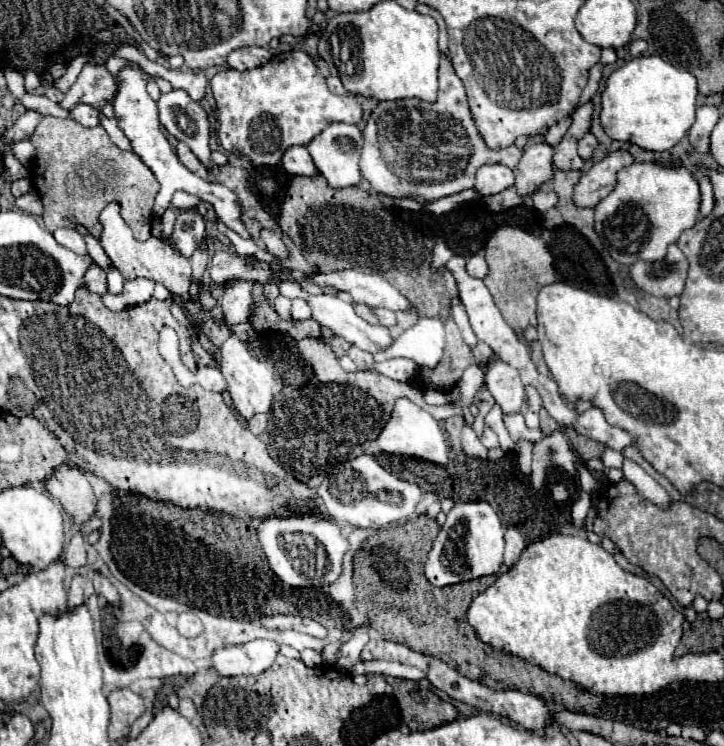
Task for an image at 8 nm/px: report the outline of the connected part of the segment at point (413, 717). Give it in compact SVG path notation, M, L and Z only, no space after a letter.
M401 680L393 686L393 696L403 714L403 722L415 730L429 730L457 718L453 704L443 702L427 688L419 688L413 680Z

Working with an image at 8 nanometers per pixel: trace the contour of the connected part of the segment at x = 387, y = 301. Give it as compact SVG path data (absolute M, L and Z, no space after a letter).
M339 270L333 274L317 272L309 280L315 282L317 286L327 286L331 290L343 290L343 292L351 294L351 298L357 304L381 306L381 308L389 308L389 310L409 310L411 308L409 300L379 274L363 274L357 270Z

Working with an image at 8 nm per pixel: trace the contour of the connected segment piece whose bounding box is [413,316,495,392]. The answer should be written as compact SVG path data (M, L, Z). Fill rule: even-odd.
M447 318L447 346L441 362L433 370L419 370L413 386L427 392L427 390L441 390L449 392L461 378L463 370L469 364L477 364L483 372L489 366L489 354L495 354L485 342L477 342L477 346L469 346L463 342L455 320Z

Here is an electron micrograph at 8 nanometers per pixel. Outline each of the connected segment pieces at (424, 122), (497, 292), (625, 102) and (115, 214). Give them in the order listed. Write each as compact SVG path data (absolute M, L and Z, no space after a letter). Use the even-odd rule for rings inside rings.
M441 54L437 102L429 104L419 98L379 102L367 120L363 140L361 174L369 186L381 196L411 196L421 202L433 202L473 188L479 166L503 164L515 168L523 154L517 146L491 152L483 144L469 114L463 82L457 78L447 54Z
M501 226L489 236L485 244L485 260L489 266L487 276L483 278L487 290L493 294L497 308L501 310L505 322L517 332L525 332L529 326L537 324L537 294L543 286L555 282L553 256L547 248L547 242L513 226Z
M639 56L617 68L601 94L601 126L619 142L637 144L643 150L671 150L695 120L697 80L691 72L679 70L659 56Z
M109 204L101 214L99 214L99 226L101 226L101 234L99 234L99 242L103 246L103 250L109 254L111 262L115 264L117 270L121 270L125 280L133 280L133 278L151 278L155 282L161 282L171 294L177 294L183 298L185 304L193 302L187 296L187 288L191 284L191 264L187 258L183 258L181 254L177 254L169 244L157 240L157 238L149 238L145 242L139 242L133 238L129 226L125 224L125 220L119 216L119 204Z

